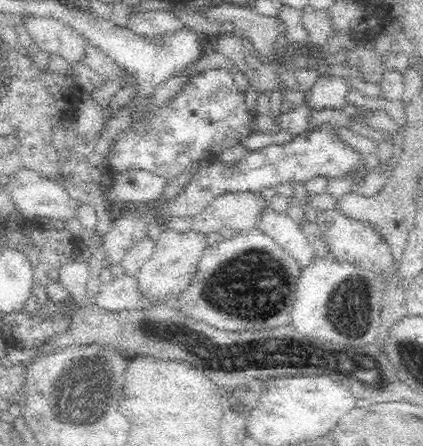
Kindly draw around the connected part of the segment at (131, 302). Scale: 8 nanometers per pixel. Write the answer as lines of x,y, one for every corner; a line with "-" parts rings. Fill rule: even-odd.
119,276
101,286
97,304
105,310
125,310
125,308
149,308
147,296
139,290
133,276

